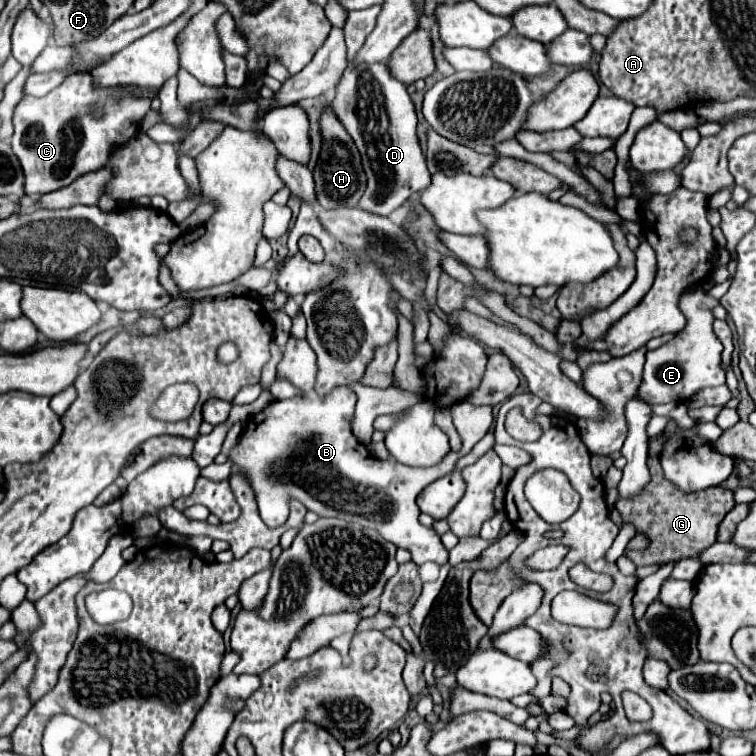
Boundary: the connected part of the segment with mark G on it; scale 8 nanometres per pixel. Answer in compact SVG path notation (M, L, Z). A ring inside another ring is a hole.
M648 459L650 483L634 497L618 499L616 509L624 523L632 523L636 533L648 537L650 545L640 551L626 551L626 557L636 565L666 565L684 557L696 557L700 549L706 549L716 541L718 525L724 515L734 507L734 493L724 487L708 487L696 493L680 493L674 485L664 481L660 461Z

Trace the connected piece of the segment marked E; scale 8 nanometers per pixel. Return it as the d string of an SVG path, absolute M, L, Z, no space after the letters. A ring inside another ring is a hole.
M692 287L692 289L688 289L684 293L684 297L679 301L679 308L684 317L686 317L686 329L682 329L672 341L668 341L662 347L646 353L644 375L642 375L642 383L640 383L640 389L638 389L638 395L644 401L648 401L648 403L670 403L670 401L682 401L682 403L686 403L698 391L702 391L706 387L718 387L718 385L726 383L724 369L720 367L720 363L722 363L722 343L718 341L718 337L712 331L712 321L714 321L712 309L716 307L716 303L718 301L712 299L712 297L706 297L700 287Z

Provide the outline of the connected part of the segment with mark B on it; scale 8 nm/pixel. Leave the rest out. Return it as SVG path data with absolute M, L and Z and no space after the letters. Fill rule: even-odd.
M288 339L284 359L278 363L277 377L284 377L302 391L292 399L272 401L262 413L254 415L244 425L240 441L230 449L228 459L250 481L260 517L268 527L280 527L288 519L290 501L300 501L308 511L320 517L340 517L344 521L356 521L368 529L376 529L384 539L396 547L404 547L412 553L412 561L422 565L434 561L438 565L448 563L448 549L442 545L434 529L420 525L420 509L416 504L418 493L442 475L454 471L460 457L488 433L492 425L492 407L476 407L460 401L452 405L452 417L458 425L462 441L460 451L450 451L438 465L410 467L394 459L374 459L364 445L352 435L352 417L356 407L356 395L350 387L334 387L330 393L316 393L316 353L306 339Z

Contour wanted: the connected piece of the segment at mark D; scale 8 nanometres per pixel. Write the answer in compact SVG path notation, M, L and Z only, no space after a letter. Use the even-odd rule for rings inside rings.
M380 5L350 11L344 35L348 47L348 67L336 87L336 99L332 101L332 109L340 117L342 125L352 135L360 155L362 167L368 179L366 191L360 199L360 209L368 209L370 213L390 215L398 207L402 207L408 199L418 195L430 185L430 173L426 169L426 157L420 149L420 141L416 135L416 111L414 103L408 95L408 87L398 81L386 61L378 63L356 63L356 55L362 49L366 37L376 27L376 17L380 13Z

